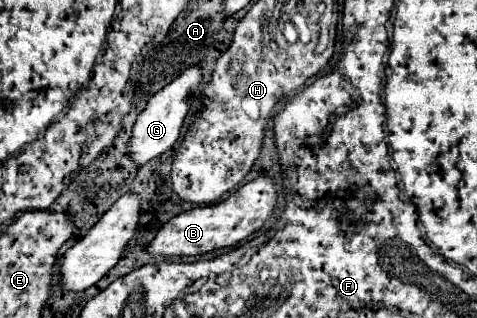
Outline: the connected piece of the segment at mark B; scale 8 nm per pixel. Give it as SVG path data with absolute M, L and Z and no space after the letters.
M258 177L246 185L242 185L238 191L234 191L228 199L206 205L206 207L196 207L192 211L180 213L166 221L156 237L146 245L146 251L154 257L194 257L194 255L204 255L214 249L222 247L234 247L246 237L250 237L254 231L258 231L266 219L270 219L272 211L276 205L276 185L274 179L270 177Z

